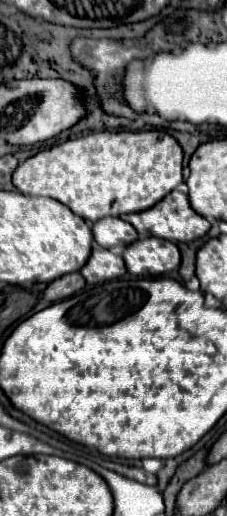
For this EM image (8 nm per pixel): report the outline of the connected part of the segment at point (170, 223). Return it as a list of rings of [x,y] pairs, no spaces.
[[[171,191],[165,199],[161,199],[155,207],[139,213],[121,215],[123,221],[129,221],[139,233],[149,233],[153,237],[161,237],[167,241],[193,241],[195,237],[203,237],[211,223],[197,215],[191,209],[189,197],[181,191]]]

